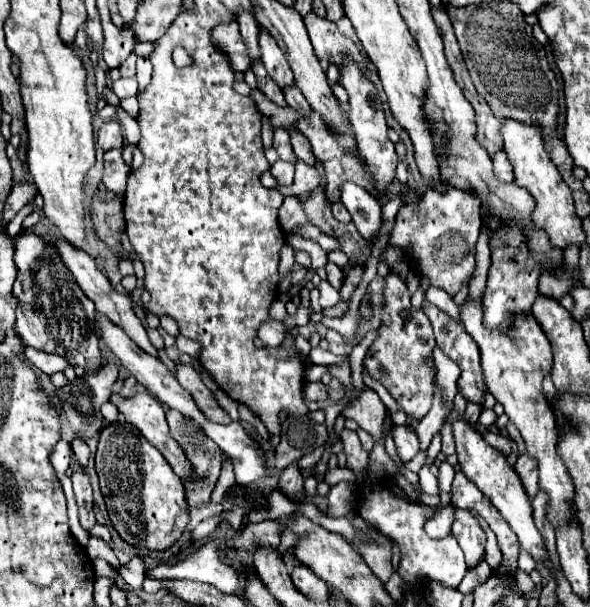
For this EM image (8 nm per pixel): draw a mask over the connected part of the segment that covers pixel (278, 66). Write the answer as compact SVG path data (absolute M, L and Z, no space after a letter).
M260 29L260 35L258 35L258 43L260 43L260 51L262 51L262 63L264 67L268 69L268 75L280 85L280 87L286 87L286 85L292 85L294 83L294 77L292 77L292 69L284 57L284 53L280 51L280 47L276 45L276 39Z

